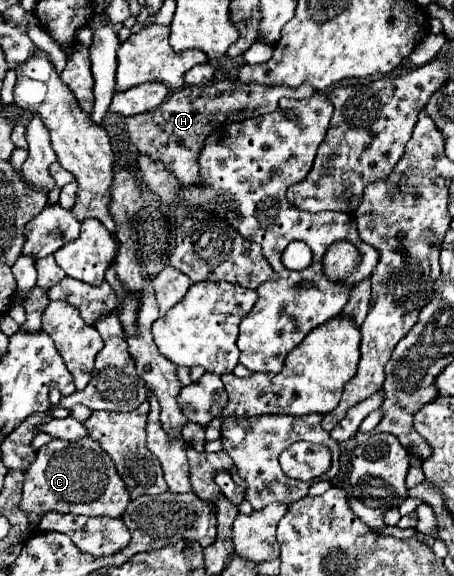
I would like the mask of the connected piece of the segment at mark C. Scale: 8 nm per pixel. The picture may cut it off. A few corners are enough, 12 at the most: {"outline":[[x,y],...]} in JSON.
{"outline":[[93,438],[51,440],[23,510],[119,518],[131,496]]}

